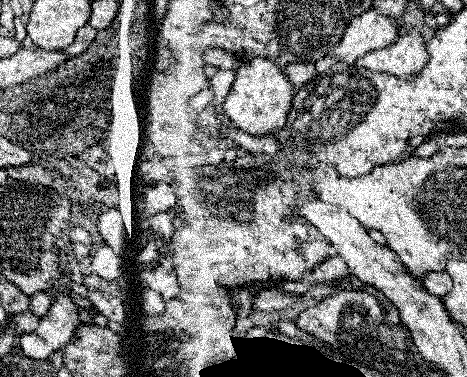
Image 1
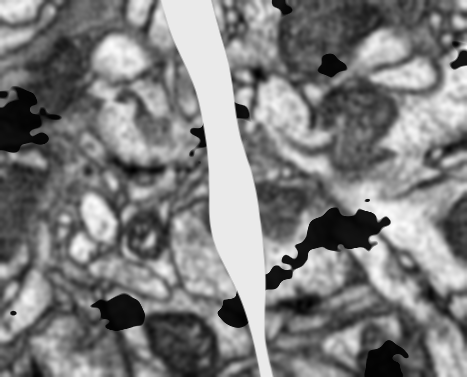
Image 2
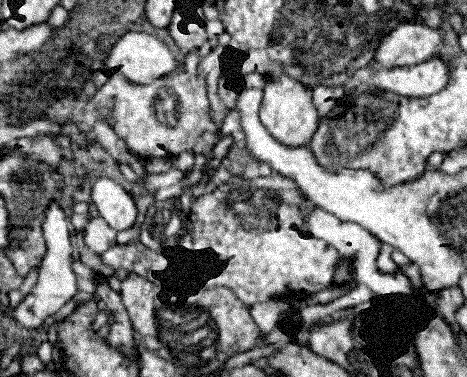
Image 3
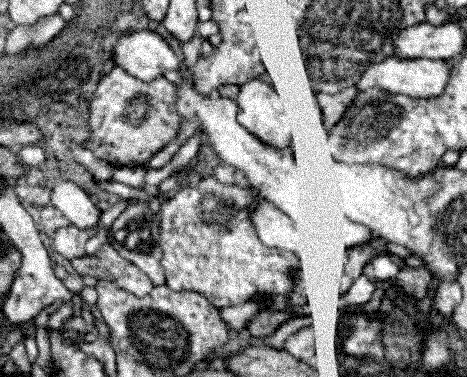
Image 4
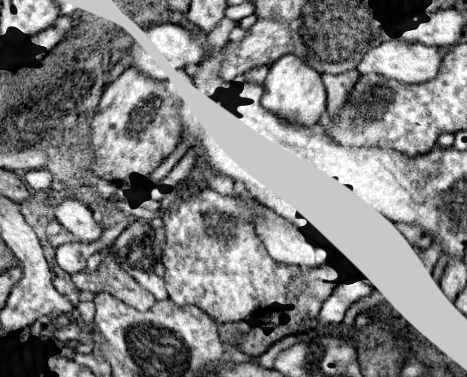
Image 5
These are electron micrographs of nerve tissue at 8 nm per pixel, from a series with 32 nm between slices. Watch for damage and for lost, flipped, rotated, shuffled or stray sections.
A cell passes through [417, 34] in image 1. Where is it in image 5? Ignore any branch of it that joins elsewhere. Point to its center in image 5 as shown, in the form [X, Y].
[406, 63]

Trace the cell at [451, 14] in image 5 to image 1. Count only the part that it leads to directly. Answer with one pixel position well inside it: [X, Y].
[371, 31]

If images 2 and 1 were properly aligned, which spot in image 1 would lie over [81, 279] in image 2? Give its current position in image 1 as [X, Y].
[110, 294]

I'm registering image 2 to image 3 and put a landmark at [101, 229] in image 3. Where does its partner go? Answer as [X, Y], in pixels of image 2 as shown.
[84, 241]

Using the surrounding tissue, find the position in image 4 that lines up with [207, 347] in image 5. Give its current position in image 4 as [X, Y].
[208, 330]

